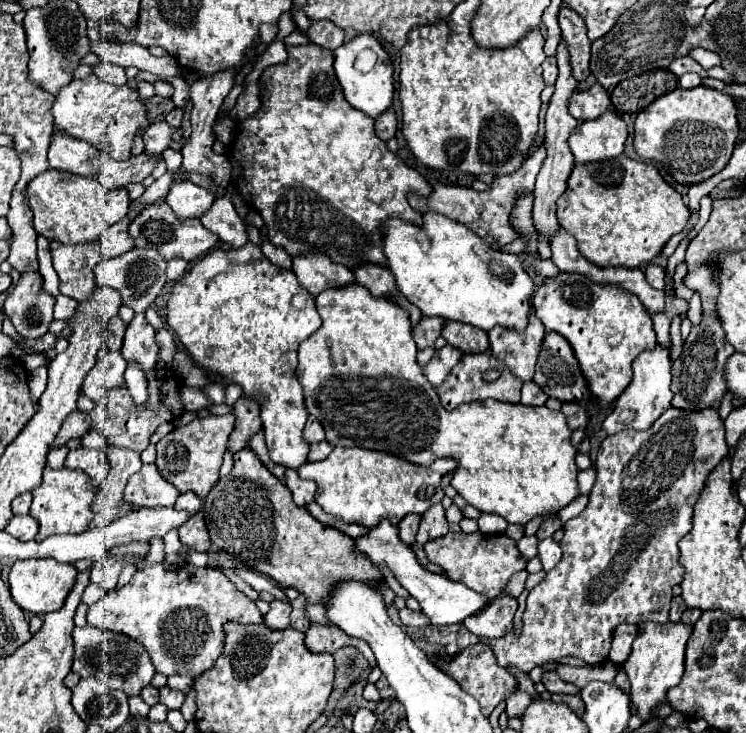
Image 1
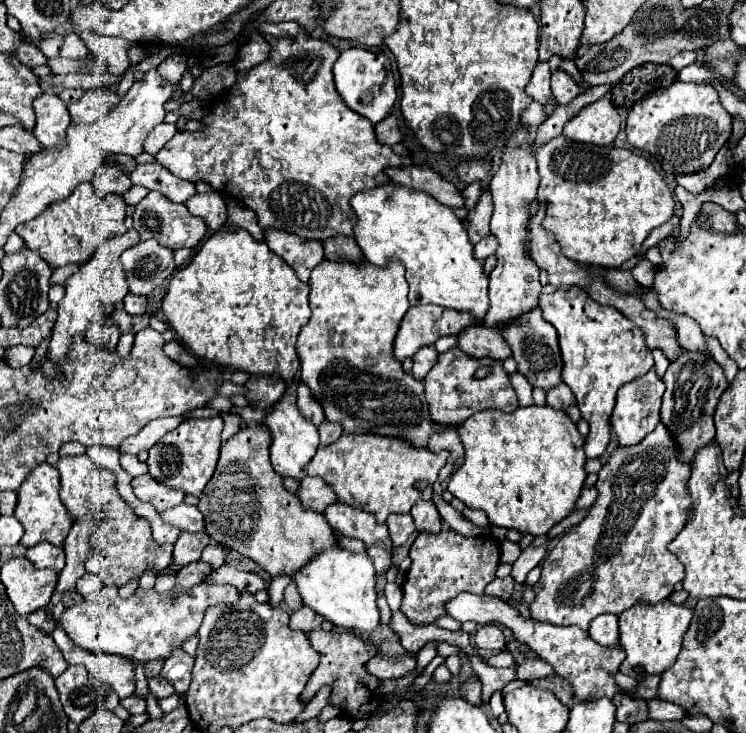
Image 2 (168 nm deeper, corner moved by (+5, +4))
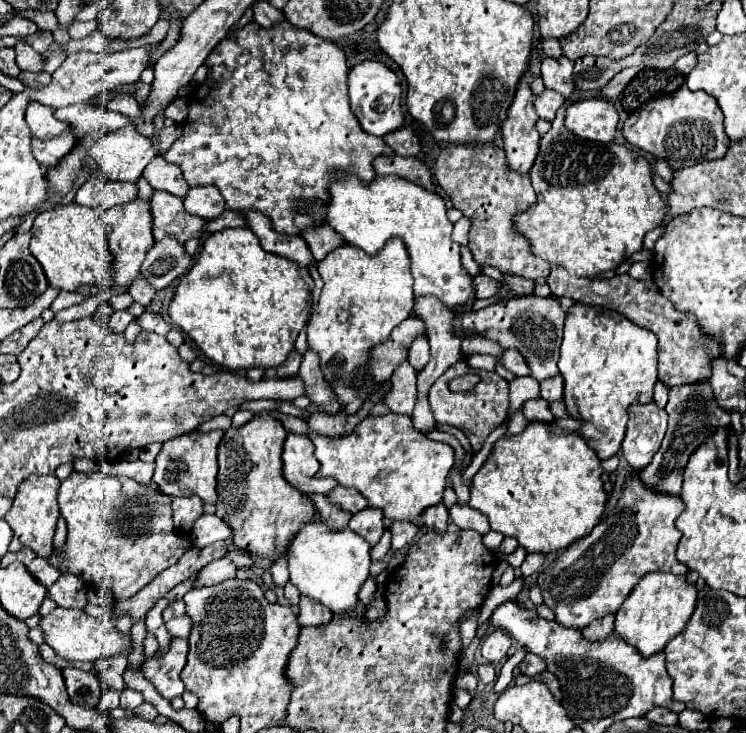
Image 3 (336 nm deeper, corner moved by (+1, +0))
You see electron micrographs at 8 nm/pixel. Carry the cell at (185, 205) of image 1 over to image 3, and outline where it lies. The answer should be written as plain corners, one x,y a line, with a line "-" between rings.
157,155
147,167
145,167
145,173
143,177
147,179
147,183
153,187
153,189
159,189
159,191
167,191
167,193
173,193
177,197
185,197
189,185
187,181
183,179
183,173
177,165
169,163
163,159
163,155

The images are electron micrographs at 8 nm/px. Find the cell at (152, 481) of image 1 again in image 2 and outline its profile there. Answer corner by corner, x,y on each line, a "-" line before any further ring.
143,473
143,475
135,477
131,485
133,485
133,493
141,501
151,503
157,511
165,511
169,507
175,507
185,497
185,493
181,493
177,489
169,489
169,487
161,485
159,481
153,481
153,477
149,477
149,473

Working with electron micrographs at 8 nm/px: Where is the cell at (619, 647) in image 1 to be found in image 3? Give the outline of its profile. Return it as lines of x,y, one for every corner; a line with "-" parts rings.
605,615
605,617
601,617
601,619
593,621
591,625
587,625
581,633
583,633
589,641
603,639
603,637
607,637
609,633
613,633
613,621
615,621
615,617
613,617
613,615

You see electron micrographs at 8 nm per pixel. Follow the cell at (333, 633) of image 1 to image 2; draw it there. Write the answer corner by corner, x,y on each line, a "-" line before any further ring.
305,605
291,615
289,627
291,627
291,629
299,629
299,631
303,631
303,633
311,633
311,631
317,631
317,629
321,629
321,631
333,629
333,625
331,625
327,619
319,617
317,613
313,613
313,611
311,611
309,607
305,607

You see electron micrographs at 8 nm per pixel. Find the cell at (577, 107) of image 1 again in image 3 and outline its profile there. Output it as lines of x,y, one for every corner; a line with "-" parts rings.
561,55
559,59
541,57
541,79
545,83
547,89
553,89
557,93
561,93
563,97
569,97
573,87
573,61
569,61
565,55

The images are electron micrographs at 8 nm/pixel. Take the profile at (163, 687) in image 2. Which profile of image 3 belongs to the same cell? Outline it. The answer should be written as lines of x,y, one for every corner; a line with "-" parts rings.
171,637
171,645
163,657
153,655
151,659
143,661
141,673
155,685
155,689
165,699
181,697
185,687
179,679
181,669
187,663
187,641
181,637

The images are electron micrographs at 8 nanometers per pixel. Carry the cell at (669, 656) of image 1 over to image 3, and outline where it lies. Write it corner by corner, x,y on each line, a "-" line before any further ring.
649,573
645,575
623,601
621,609
615,613
615,631
629,643
633,643
643,657
651,657
665,649
665,645
683,631
685,623
693,615
697,589
687,583
687,577
677,577
669,573

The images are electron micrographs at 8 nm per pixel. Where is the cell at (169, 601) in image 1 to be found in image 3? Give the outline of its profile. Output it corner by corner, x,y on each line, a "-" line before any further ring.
57,607
53,609
49,615
41,617
39,627
43,631
45,643
49,647
53,647
53,651
69,661
91,661
95,663
97,659
105,657
105,655
117,655
125,649
131,651
131,635
123,635
117,631
117,627
113,625
113,621
109,621
107,617
91,617
81,609
63,609

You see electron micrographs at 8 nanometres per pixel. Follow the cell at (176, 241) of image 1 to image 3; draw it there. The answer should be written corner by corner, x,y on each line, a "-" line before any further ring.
155,191
151,197
151,213
153,213
153,237
161,241
163,237
175,237
185,243
191,237
201,237
201,229
205,219
193,217
185,213
183,201
165,191

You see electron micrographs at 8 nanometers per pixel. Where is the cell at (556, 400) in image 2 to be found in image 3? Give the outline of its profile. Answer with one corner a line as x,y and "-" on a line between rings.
551,377
549,381
541,381
541,397
545,401
561,401
563,399
563,379
561,377

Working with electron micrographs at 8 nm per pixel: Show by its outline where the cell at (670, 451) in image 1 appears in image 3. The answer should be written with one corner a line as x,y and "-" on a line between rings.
635,475
627,479
627,489
623,491
623,497
619,499
617,507
607,513
607,519
603,519
585,539
581,539
577,545
567,547
543,573
539,573
537,585
543,591
545,605
553,609
555,619
563,627
571,629
583,629
591,621
605,617
607,613
617,613
625,597
631,593
635,583
653,571
663,571
663,573
675,573
675,575
685,575
687,567
675,559
677,543
681,539
679,529
675,527
675,519
683,511
683,501
675,495
665,495
665,493
653,493
645,489

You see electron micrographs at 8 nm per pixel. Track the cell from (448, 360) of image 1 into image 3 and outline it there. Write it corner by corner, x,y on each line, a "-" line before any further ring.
417,335
417,339
413,339
413,343
409,347
407,361
415,369
423,369
429,363
429,341
427,341
425,335

